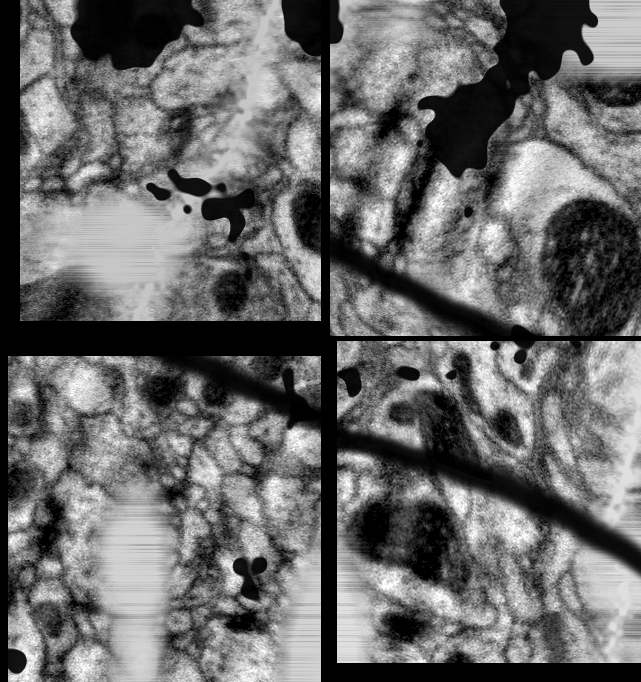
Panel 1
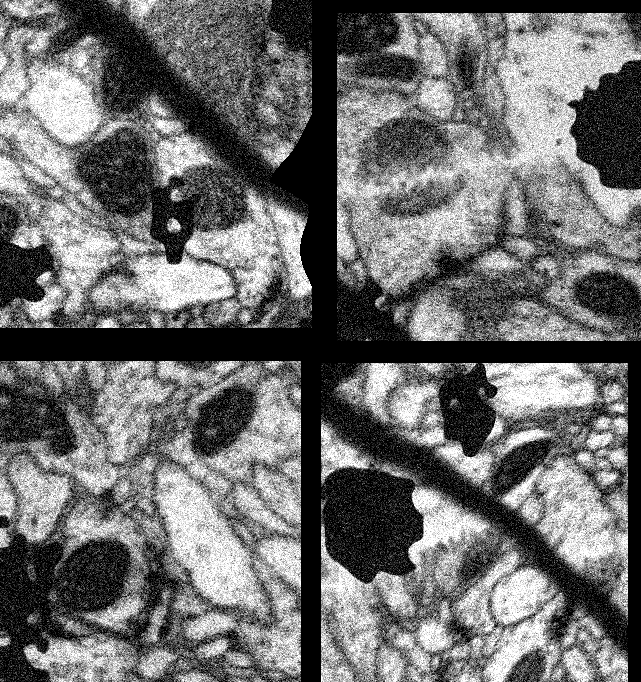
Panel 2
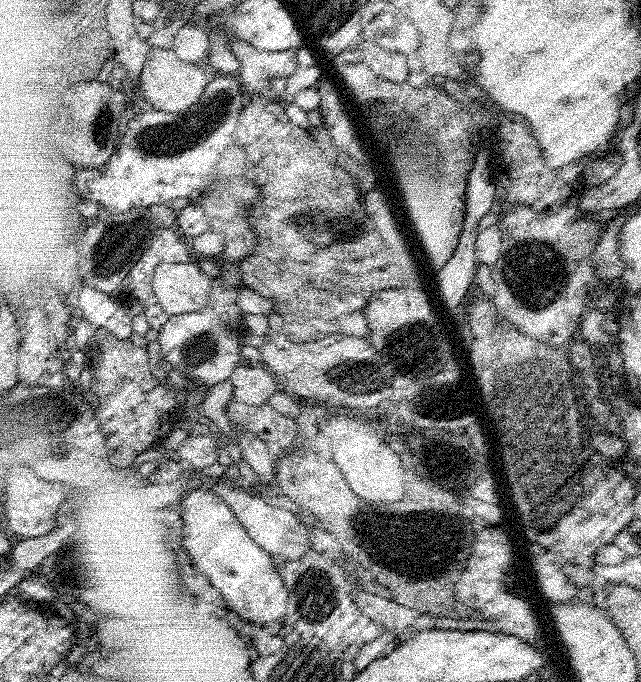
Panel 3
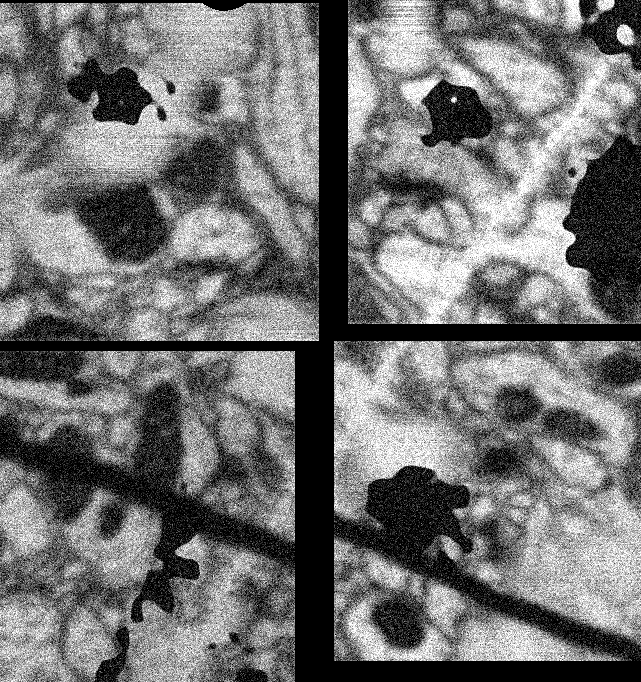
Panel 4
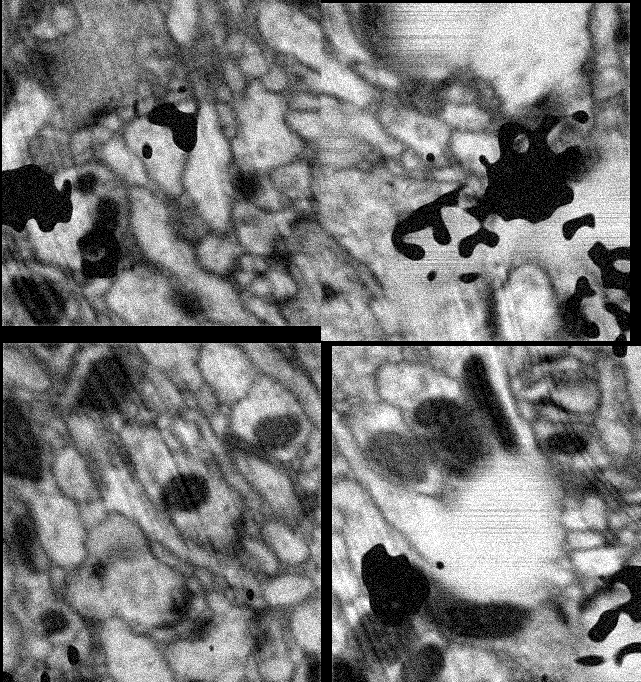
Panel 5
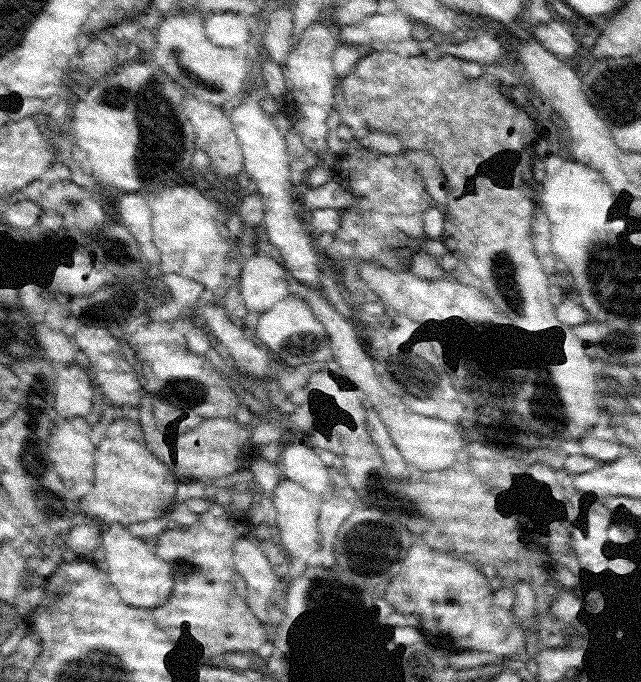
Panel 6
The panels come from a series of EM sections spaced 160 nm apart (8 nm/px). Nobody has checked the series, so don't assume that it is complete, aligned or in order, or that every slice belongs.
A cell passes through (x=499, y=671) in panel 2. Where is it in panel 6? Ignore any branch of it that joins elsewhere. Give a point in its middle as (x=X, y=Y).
(x=289, y=330)

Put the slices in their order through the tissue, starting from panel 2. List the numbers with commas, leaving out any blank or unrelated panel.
2, 3, 5, 6, 1, 4

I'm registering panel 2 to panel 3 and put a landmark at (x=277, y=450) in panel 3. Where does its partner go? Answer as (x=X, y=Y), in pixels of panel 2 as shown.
(x=276, y=453)

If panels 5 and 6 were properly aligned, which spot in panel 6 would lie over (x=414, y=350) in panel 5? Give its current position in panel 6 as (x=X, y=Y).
(x=430, y=255)

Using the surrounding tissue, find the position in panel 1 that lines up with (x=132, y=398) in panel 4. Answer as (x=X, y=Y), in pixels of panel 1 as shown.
(x=525, y=626)

